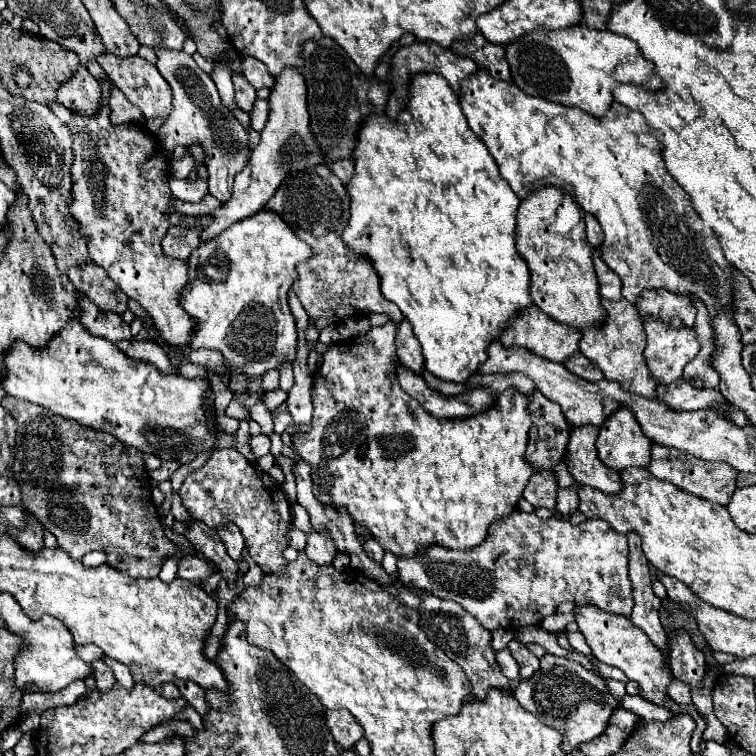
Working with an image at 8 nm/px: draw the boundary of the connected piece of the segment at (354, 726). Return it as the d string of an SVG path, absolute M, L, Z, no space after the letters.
M326 710L326 726L344 750L354 748L354 744L364 736L362 726L352 718L348 710Z

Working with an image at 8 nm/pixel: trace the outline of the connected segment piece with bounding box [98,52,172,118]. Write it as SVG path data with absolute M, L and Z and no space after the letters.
M104 52L102 56L98 56L98 64L104 68L104 72L108 74L108 78L124 92L124 96L142 108L146 118L152 116L162 116L166 118L168 112L172 112L172 90L168 88L168 82L162 78L162 74L158 72L158 68L150 62L146 62L140 56L126 56L126 58L116 58L110 52Z

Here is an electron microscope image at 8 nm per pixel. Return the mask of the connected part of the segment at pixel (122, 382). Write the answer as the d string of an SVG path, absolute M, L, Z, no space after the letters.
M76 318L68 322L68 328L64 328L64 332L60 332L44 352L32 352L32 348L16 344L16 348L12 348L12 356L8 356L8 376L2 380L2 388L6 394L38 404L56 416L76 420L78 424L94 430L104 430L124 446L134 446L144 454L154 454L162 462L176 460L180 466L186 466L198 454L216 446L218 424L210 424L208 420L210 404L204 402L208 390L206 380L186 378L182 374L162 374L154 364L134 360L120 352L116 344L92 336Z

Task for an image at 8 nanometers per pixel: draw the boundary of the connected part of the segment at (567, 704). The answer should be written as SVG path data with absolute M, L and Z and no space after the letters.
M554 654L540 658L540 670L528 680L520 680L514 690L516 700L524 710L534 714L542 724L558 730L564 736L562 748L566 754L578 750L580 744L602 736L608 728L612 712L620 706L610 694L606 680L582 664Z

